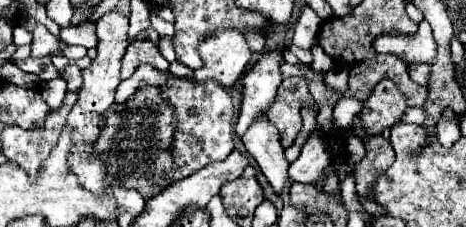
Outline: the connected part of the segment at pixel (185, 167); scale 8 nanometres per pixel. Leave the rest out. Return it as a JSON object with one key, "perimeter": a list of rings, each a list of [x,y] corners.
{"perimeter":[[[168,76],[166,84],[162,86],[162,96],[170,100],[172,104],[174,94],[174,110],[176,110],[176,124],[174,124],[174,162],[172,168],[166,172],[168,184],[174,184],[178,180],[184,180],[186,176],[198,172],[198,168],[214,162],[224,160],[234,150],[234,104],[226,88],[222,84],[208,80],[208,82],[196,82],[186,78],[174,78]]]}

